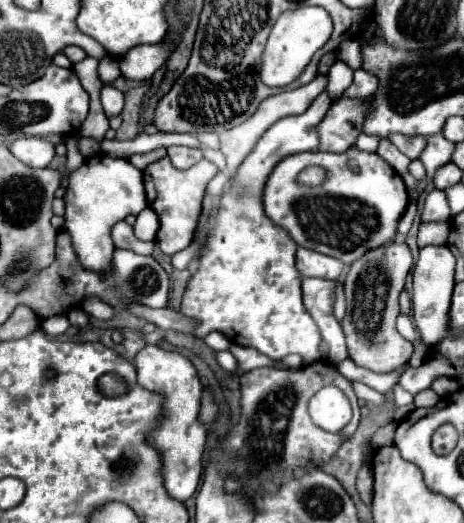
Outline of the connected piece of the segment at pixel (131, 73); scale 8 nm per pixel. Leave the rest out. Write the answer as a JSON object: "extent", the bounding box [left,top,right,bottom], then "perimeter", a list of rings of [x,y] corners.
{"extent":[120,44,174,80],"perimeter":[[[156,44],[156,46],[136,46],[120,58],[120,70],[124,78],[130,80],[150,80],[154,72],[168,60],[174,44]]]}

